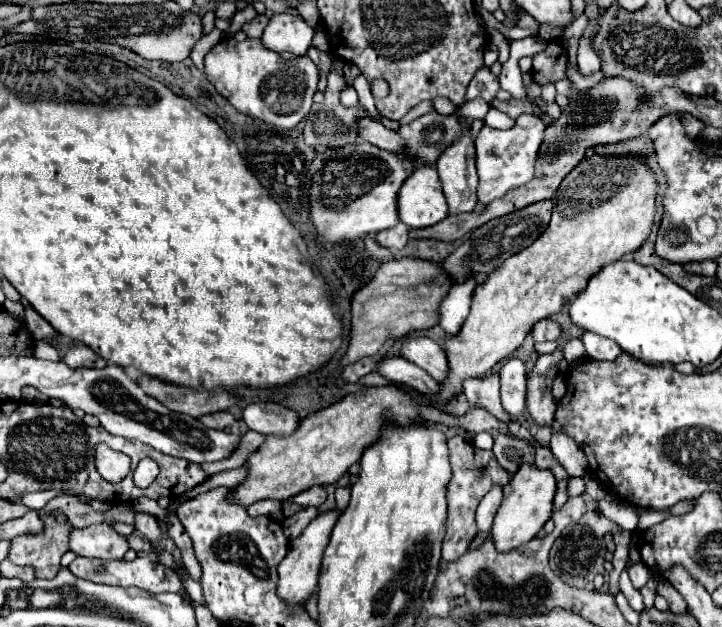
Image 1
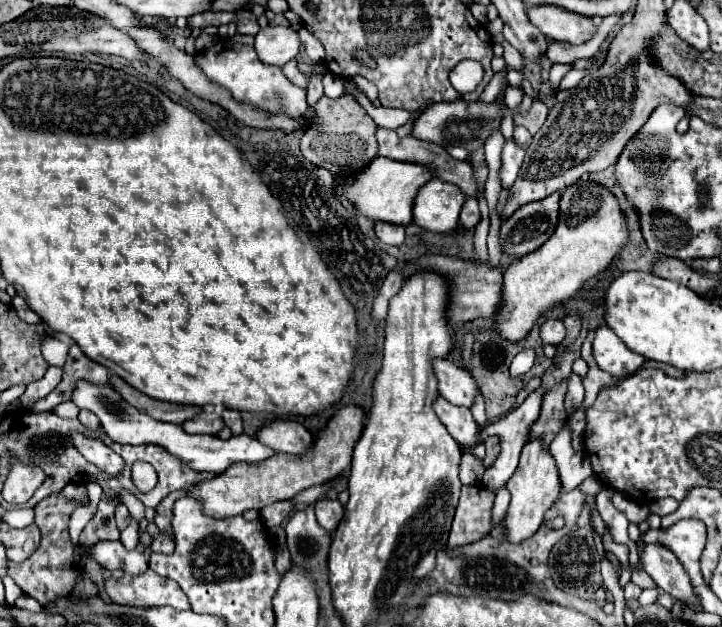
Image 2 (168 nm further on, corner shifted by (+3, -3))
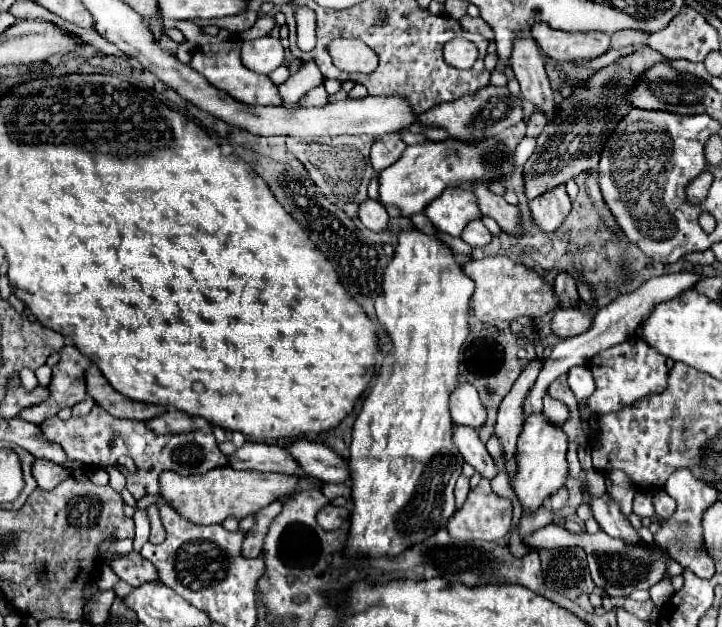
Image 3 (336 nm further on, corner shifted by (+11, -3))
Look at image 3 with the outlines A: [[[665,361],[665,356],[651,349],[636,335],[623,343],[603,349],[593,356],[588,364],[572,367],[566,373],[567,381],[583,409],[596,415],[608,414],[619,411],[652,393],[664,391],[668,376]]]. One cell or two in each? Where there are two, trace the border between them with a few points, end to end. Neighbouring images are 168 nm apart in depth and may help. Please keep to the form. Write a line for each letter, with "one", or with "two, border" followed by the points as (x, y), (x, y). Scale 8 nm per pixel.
A: two, border (588, 364), (594, 389), (580, 403)

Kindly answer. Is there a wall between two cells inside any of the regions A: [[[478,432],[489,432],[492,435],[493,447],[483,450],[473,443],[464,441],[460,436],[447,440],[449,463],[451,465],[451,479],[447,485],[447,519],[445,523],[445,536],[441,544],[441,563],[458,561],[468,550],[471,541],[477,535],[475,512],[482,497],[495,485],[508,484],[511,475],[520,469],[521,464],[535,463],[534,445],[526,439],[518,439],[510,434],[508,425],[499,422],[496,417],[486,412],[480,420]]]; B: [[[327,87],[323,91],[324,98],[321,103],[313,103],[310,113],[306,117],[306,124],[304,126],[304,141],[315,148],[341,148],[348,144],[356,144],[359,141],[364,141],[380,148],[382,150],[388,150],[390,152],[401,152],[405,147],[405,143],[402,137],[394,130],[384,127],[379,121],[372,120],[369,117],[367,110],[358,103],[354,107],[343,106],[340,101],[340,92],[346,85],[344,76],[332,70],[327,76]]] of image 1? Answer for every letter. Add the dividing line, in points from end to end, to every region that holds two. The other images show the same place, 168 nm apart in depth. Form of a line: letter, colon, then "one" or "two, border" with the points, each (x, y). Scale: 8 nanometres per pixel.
A: two, border (491, 450), (496, 462), (510, 475)
B: two, border (368, 117), (364, 116), (356, 124), (359, 140)

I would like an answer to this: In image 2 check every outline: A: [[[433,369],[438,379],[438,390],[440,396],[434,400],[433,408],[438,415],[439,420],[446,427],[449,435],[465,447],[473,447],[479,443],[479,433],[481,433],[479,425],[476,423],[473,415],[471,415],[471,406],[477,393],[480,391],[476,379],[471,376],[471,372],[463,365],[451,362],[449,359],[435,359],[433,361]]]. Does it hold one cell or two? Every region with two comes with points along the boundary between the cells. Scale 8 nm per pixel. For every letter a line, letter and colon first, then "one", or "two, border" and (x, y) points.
A: two, border (440, 396), (457, 406), (465, 406), (468, 409)

